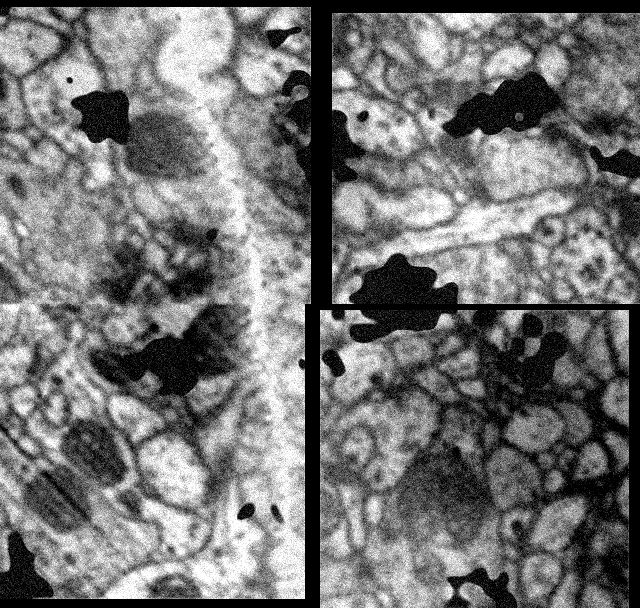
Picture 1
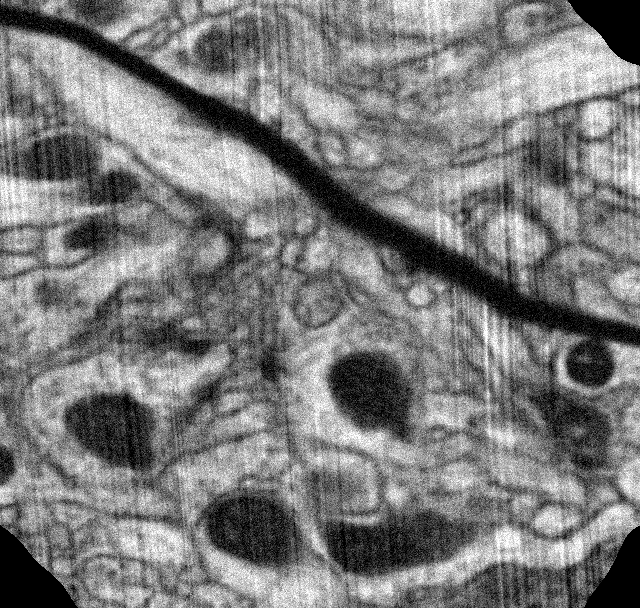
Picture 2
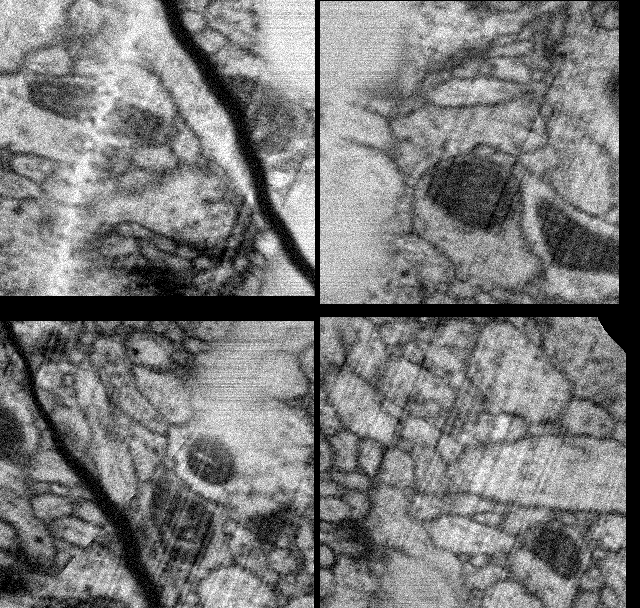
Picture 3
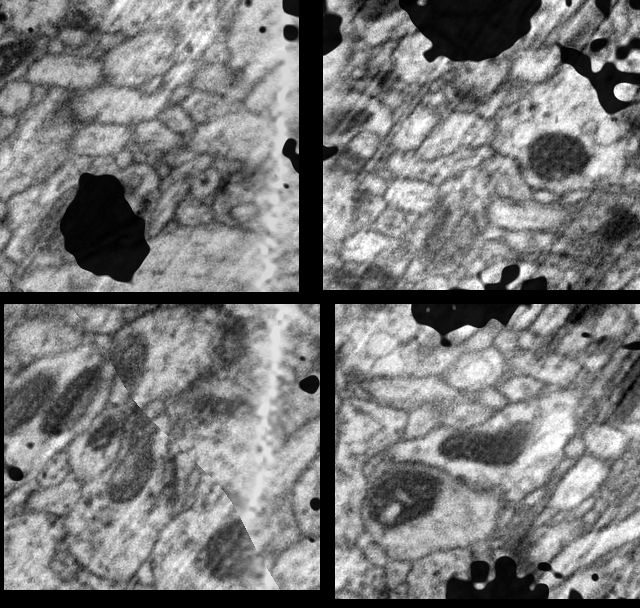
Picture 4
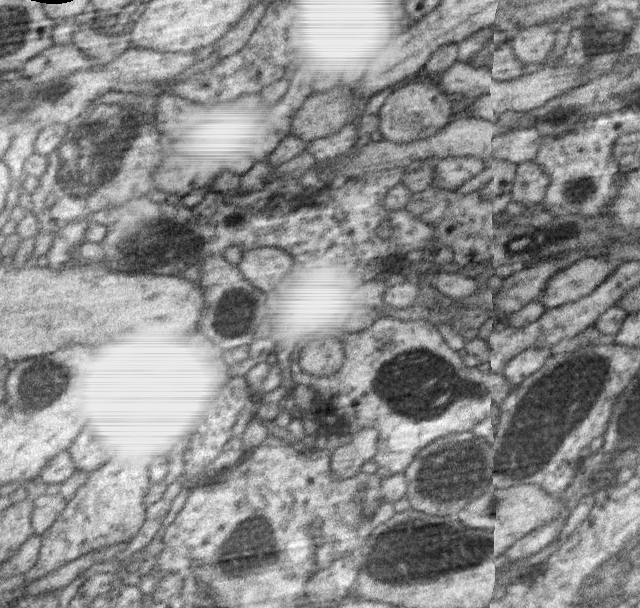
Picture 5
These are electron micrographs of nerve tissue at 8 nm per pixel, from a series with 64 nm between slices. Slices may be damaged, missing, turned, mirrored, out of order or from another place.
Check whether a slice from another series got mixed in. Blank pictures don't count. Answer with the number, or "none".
1

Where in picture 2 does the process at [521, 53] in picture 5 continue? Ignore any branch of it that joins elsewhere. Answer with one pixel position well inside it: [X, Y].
[635, 285]

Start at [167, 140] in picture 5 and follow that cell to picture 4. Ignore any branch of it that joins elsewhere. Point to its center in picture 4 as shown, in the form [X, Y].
[44, 141]

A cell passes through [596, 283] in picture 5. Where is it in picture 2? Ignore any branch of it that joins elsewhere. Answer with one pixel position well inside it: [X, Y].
[502, 432]

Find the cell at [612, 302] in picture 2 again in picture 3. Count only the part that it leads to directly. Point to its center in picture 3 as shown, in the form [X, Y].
[279, 378]

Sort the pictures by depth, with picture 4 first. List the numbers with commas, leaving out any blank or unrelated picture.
4, 3, 2, 5

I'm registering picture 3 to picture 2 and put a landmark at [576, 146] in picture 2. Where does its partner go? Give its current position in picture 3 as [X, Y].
[591, 550]

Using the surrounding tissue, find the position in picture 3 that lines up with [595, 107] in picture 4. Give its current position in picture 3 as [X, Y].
[277, 460]

